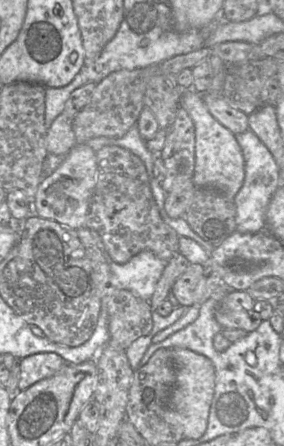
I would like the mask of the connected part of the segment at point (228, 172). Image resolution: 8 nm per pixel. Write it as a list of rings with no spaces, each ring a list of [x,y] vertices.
[[[182,90],[182,106],[190,115],[195,126],[195,169],[193,183],[197,188],[215,189],[233,199],[240,190],[245,177],[245,162],[235,134],[219,123],[209,112],[203,94],[195,90]]]

